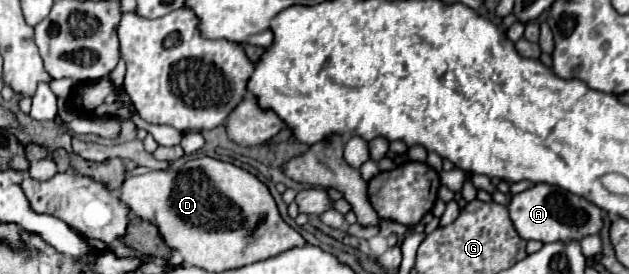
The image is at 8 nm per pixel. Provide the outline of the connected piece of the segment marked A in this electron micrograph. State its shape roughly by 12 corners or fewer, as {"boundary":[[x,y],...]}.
{"boundary":[[538,183],[510,199],[526,241],[580,241],[602,209]]}

